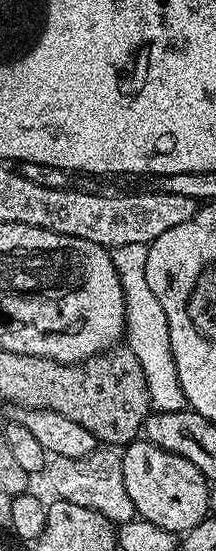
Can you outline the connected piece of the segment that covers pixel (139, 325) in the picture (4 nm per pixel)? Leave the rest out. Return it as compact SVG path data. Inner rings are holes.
M127 243L127 247L112 250L115 271L125 295L125 331L124 340L127 347L139 359L143 375L147 379L150 406L159 413L174 413L186 408L187 402L183 387L179 381L179 371L175 369L175 359L171 355L171 339L167 327L167 315L163 303L155 299L155 291L147 287L147 251L143 243ZM129 340L129 341L128 341Z

